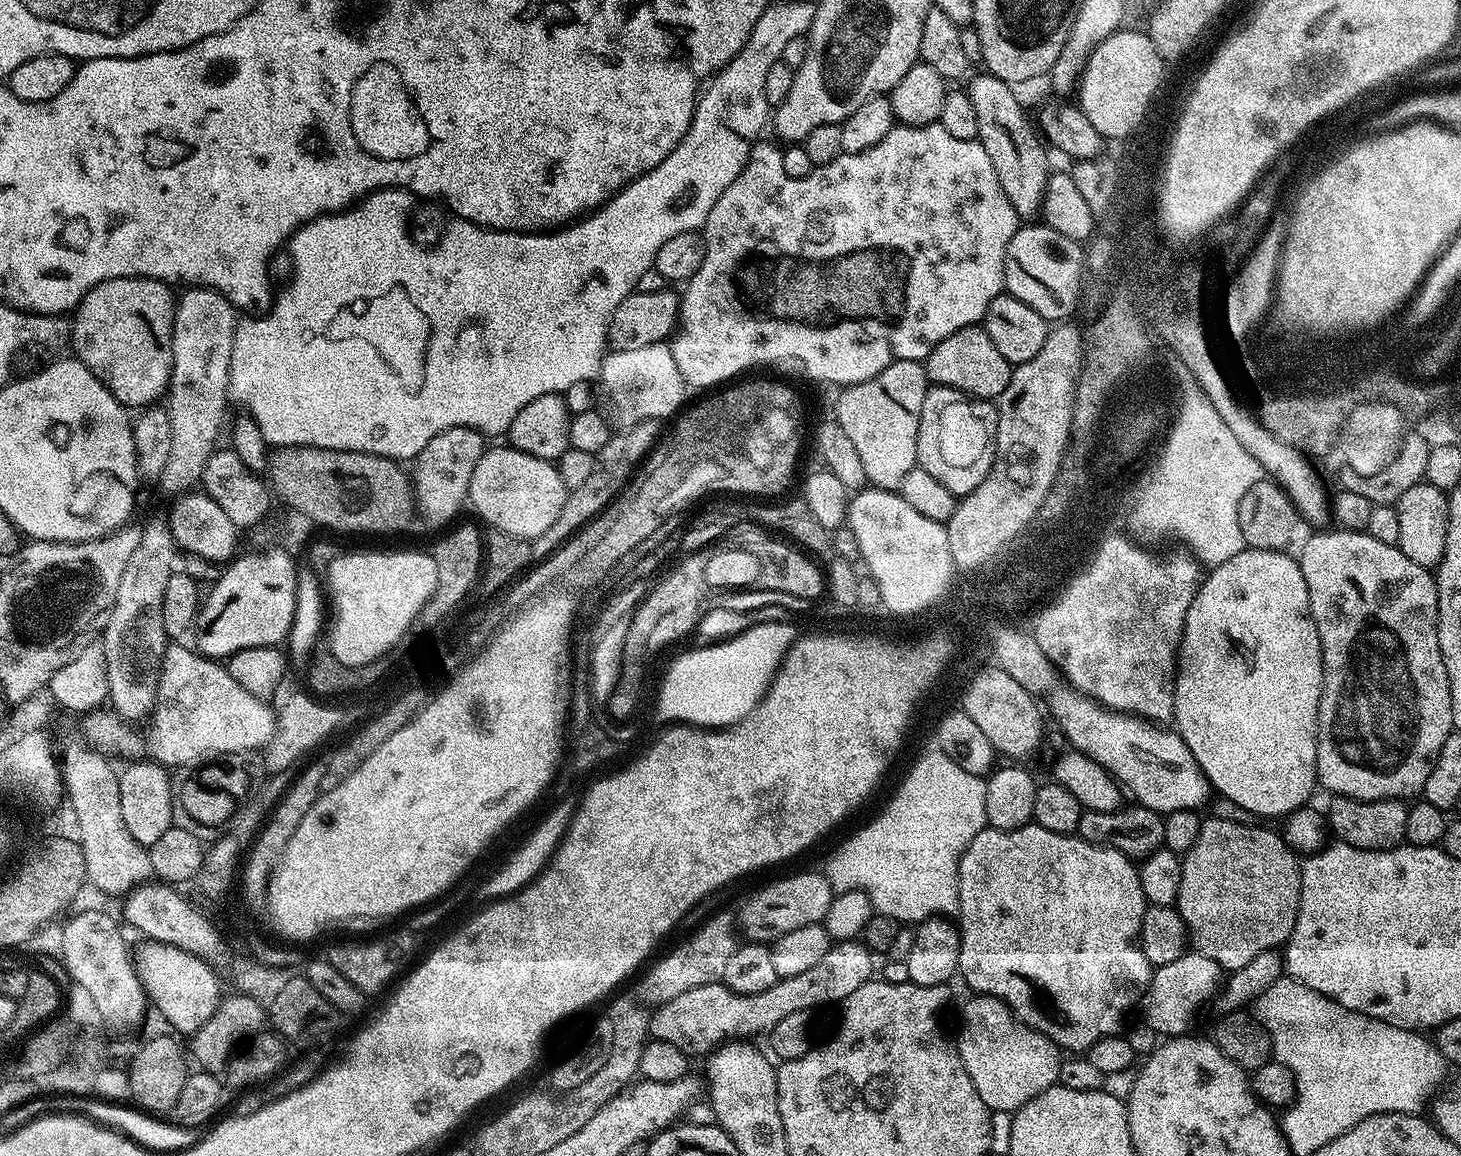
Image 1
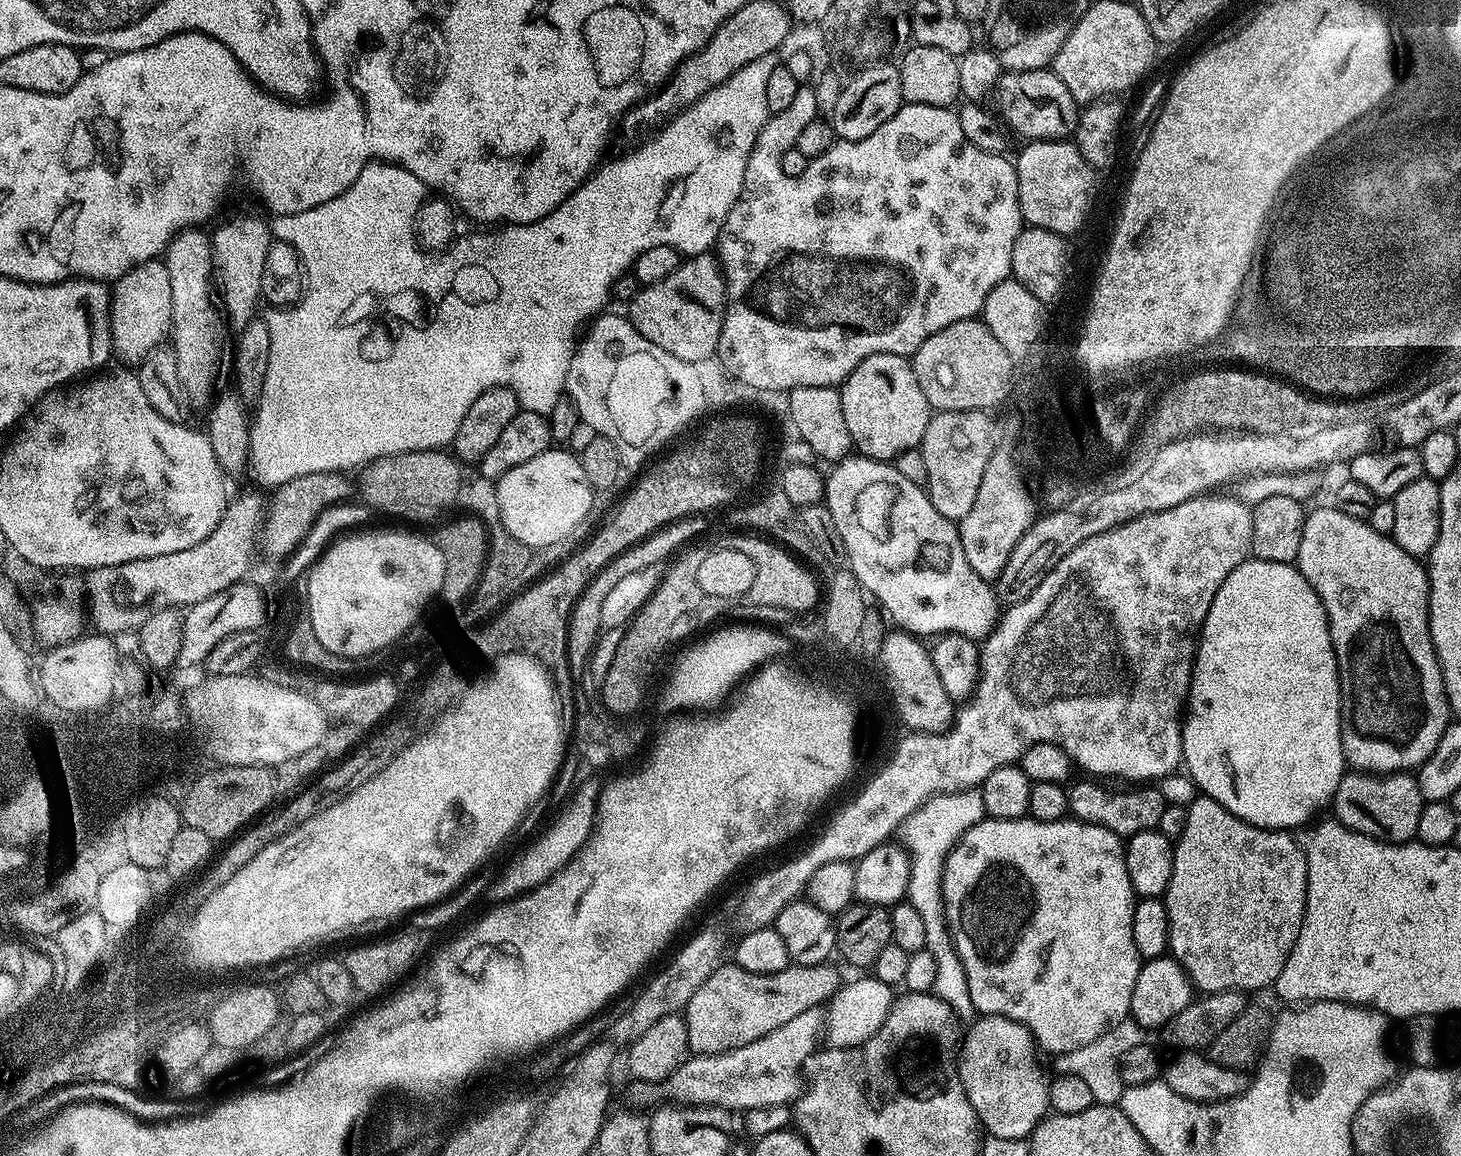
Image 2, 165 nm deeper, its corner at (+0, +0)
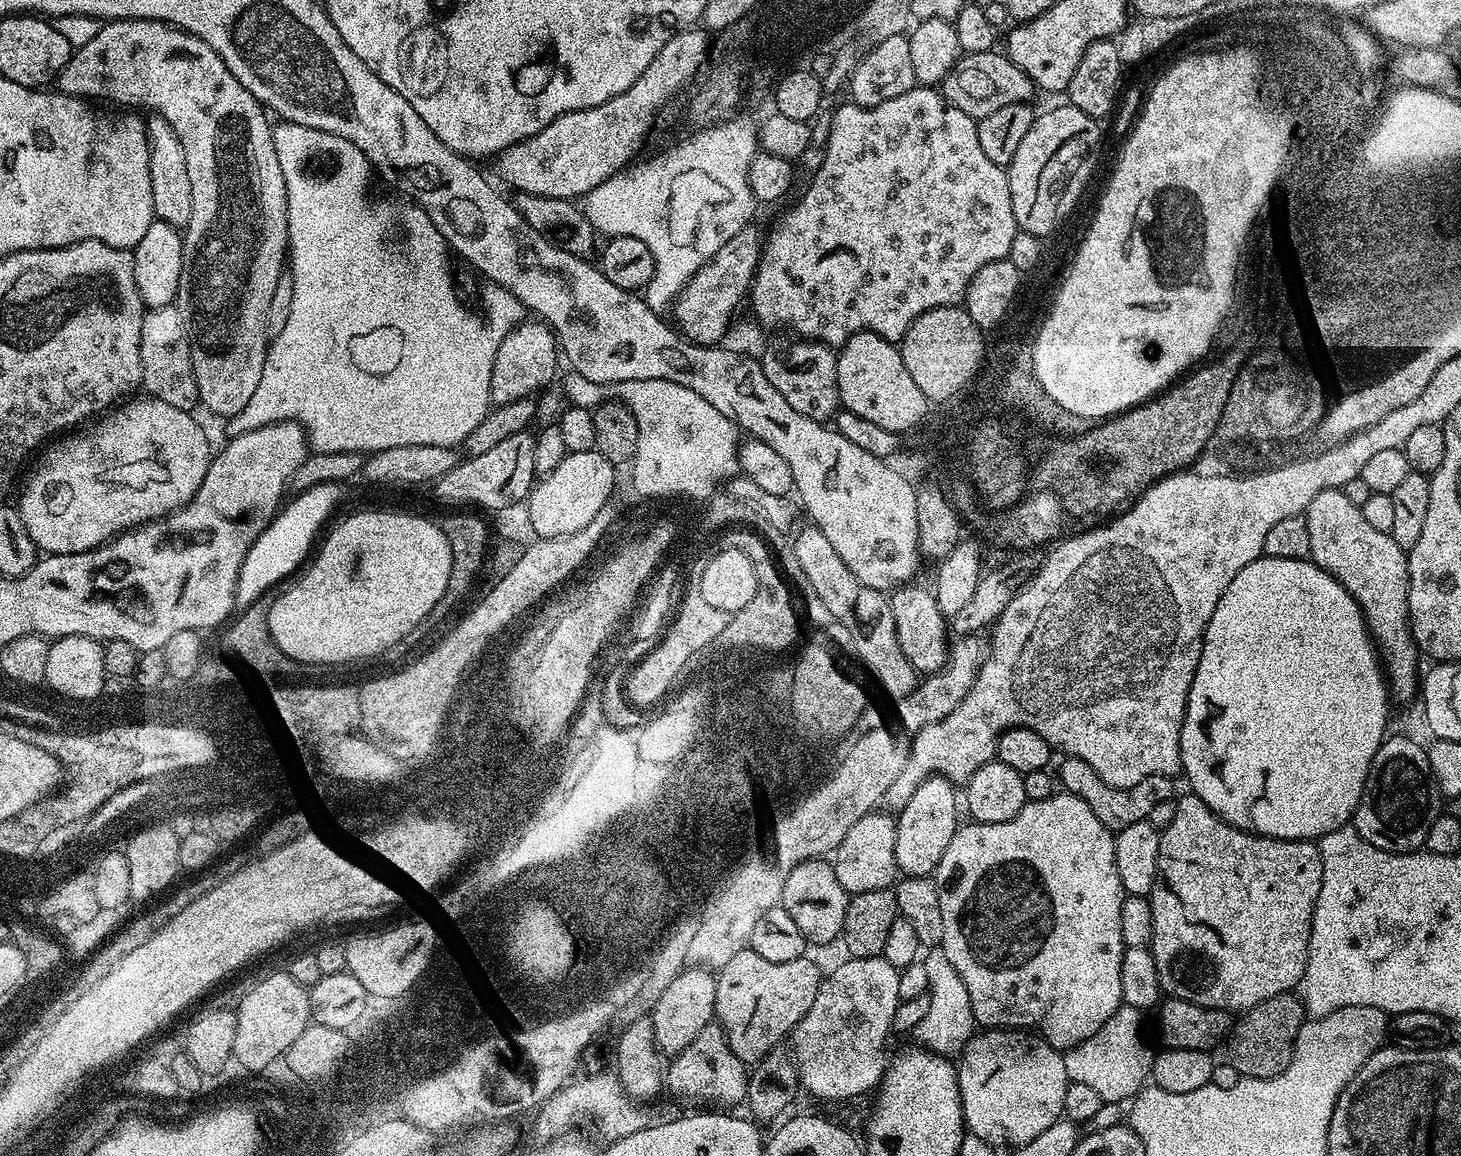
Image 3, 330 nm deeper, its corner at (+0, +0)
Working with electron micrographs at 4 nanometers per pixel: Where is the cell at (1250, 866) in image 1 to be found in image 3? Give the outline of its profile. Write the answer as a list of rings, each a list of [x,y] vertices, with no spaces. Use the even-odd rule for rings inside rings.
[[[1195,794],[1187,795],[1176,800],[1174,822],[1170,822],[1170,826],[1163,828],[1160,833],[1158,874],[1150,897],[1154,914],[1154,934],[1150,945],[1152,957],[1158,966],[1160,987],[1169,997],[1185,1000],[1203,1008],[1222,1008],[1229,1014],[1243,1014],[1249,1008],[1266,1002],[1266,998],[1274,998],[1274,994],[1293,991],[1306,970],[1312,915],[1318,890],[1322,890],[1320,845],[1310,840],[1275,840],[1269,836],[1258,836],[1254,832],[1244,832],[1241,828],[1226,823],[1217,812],[1210,810],[1210,806],[1206,806],[1206,802],[1202,802],[1202,798]]]

